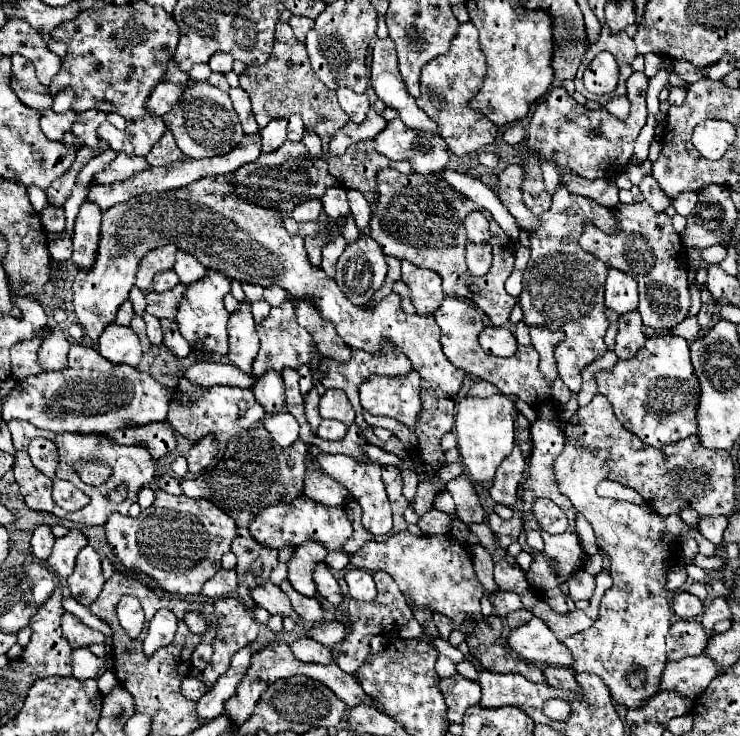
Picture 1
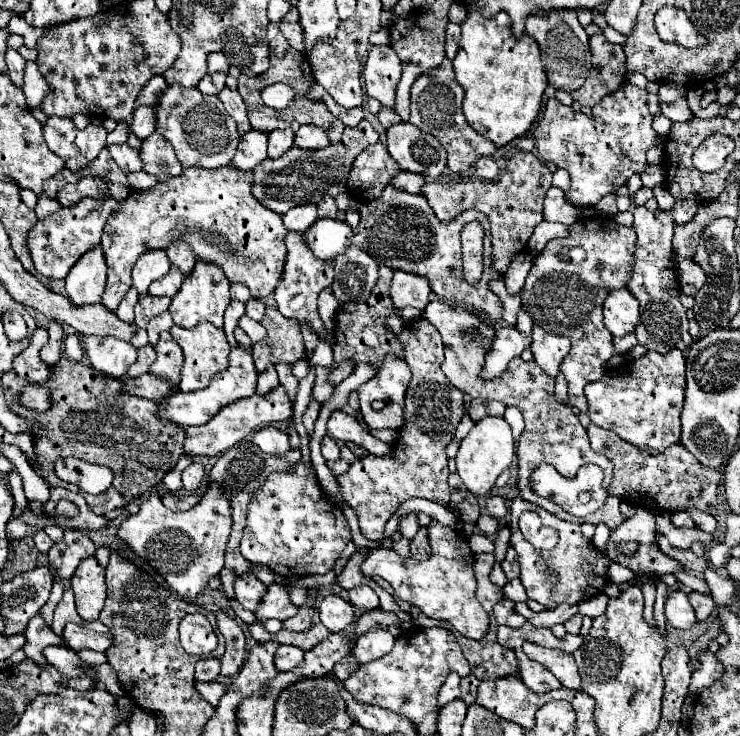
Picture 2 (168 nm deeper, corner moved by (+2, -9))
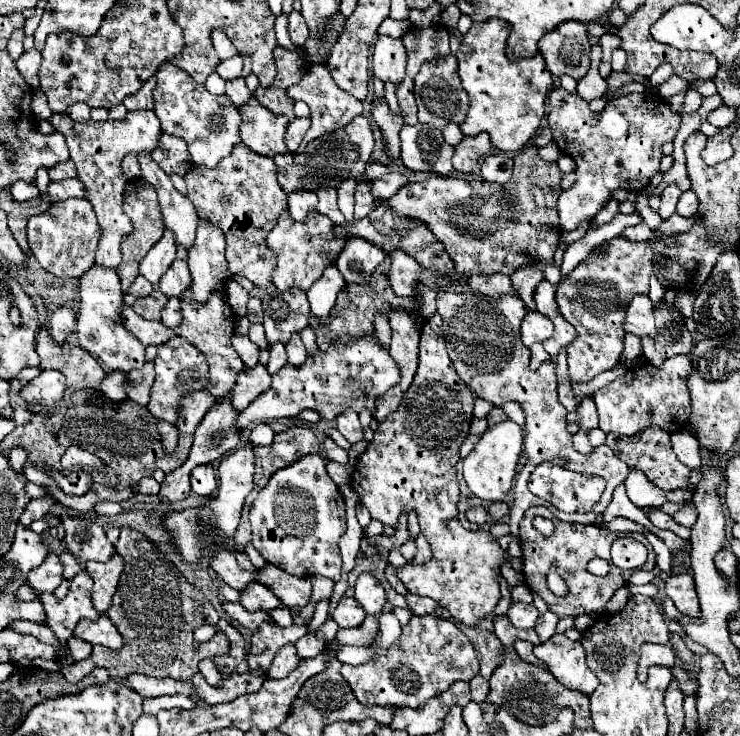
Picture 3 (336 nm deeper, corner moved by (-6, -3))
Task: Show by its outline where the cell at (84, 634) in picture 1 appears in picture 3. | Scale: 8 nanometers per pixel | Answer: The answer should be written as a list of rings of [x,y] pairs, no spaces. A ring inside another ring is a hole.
[[[101,615],[97,621],[81,619],[73,631],[75,637],[89,641],[91,645],[103,645],[109,649],[121,649],[123,647],[123,637],[115,629],[115,625],[109,621],[107,615]]]

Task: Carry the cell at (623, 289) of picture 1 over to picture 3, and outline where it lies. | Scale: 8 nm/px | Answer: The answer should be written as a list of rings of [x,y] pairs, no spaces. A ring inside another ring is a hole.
[[[641,293],[633,295],[625,311],[623,329],[637,337],[643,337],[643,335],[655,337],[657,335],[655,321],[653,321],[653,303],[647,295],[641,295]]]

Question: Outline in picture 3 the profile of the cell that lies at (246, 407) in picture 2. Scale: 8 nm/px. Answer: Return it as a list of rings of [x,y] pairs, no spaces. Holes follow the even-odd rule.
[[[377,337],[361,339],[341,339],[335,341],[327,353],[315,351],[309,355],[301,367],[285,365],[279,373],[273,375],[273,385],[269,391],[261,393],[245,411],[237,415],[237,429],[243,431],[253,423],[265,423],[267,419],[295,417],[303,409],[315,409],[327,421],[335,419],[345,407],[355,409],[357,413],[367,407],[375,409],[375,397],[383,395],[389,387],[399,383],[399,369],[393,363],[387,349],[377,343]]]

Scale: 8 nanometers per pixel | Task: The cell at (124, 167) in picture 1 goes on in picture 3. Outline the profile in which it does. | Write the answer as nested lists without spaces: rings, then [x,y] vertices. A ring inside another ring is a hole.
[[[77,177],[53,181],[49,185],[49,197],[51,197],[53,203],[65,201],[65,199],[71,199],[71,197],[85,197],[85,185],[81,185],[81,181]]]

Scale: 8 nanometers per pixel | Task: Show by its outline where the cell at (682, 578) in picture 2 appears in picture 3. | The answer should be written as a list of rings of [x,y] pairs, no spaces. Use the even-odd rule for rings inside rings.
[[[644,533],[644,535],[655,551],[657,566],[661,571],[669,572],[672,569],[672,554],[667,546],[652,533]]]

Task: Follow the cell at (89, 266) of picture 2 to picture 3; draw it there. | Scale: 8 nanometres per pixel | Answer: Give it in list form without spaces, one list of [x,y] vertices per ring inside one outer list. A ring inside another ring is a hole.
[[[93,265],[79,279],[79,295],[81,295],[81,305],[79,305],[79,319],[77,319],[77,335],[79,335],[81,347],[93,357],[97,357],[101,363],[105,363],[105,367],[111,371],[129,373],[133,369],[139,369],[145,363],[145,347],[135,335],[127,333],[121,327],[120,312],[124,305],[123,291],[121,291],[115,269]],[[91,299],[101,299],[101,301],[91,303]]]

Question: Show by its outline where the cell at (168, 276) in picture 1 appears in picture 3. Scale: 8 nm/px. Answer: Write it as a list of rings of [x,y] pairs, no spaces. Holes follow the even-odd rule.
[[[179,247],[177,257],[169,271],[159,281],[159,291],[165,293],[167,297],[181,297],[183,291],[187,291],[191,285],[191,273],[187,267],[187,249]]]

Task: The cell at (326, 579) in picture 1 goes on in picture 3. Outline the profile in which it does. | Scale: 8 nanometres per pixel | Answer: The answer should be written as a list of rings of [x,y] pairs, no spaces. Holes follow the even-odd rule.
[[[341,597],[331,617],[337,621],[339,627],[357,627],[363,623],[367,613],[361,609],[361,605],[357,605],[353,597]]]

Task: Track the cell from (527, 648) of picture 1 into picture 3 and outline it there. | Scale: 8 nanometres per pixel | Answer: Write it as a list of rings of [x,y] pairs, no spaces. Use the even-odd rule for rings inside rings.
[[[557,633],[549,641],[537,645],[533,653],[549,665],[549,671],[559,683],[577,689],[585,695],[591,695],[597,689],[599,681],[589,671],[579,641],[571,641],[565,635]]]

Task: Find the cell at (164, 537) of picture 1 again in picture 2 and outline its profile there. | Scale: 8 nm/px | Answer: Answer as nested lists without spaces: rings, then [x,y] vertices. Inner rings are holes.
[[[209,483],[205,497],[185,513],[169,511],[157,493],[153,493],[137,515],[125,519],[119,537],[157,571],[163,573],[169,587],[183,599],[193,599],[207,587],[207,581],[219,575],[223,567],[225,547],[231,531],[231,505],[219,483]]]

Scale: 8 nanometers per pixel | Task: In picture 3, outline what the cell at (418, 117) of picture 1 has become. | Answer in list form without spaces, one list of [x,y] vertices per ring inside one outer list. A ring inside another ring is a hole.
[[[379,37],[373,47],[373,75],[383,83],[399,85],[405,79],[407,53],[399,39]]]

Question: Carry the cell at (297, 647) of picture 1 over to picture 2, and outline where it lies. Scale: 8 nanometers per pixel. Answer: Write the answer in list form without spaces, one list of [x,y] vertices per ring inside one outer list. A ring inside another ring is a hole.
[[[279,645],[273,663],[275,663],[277,671],[291,671],[291,669],[295,669],[301,663],[301,657],[303,657],[303,651],[299,647]]]

